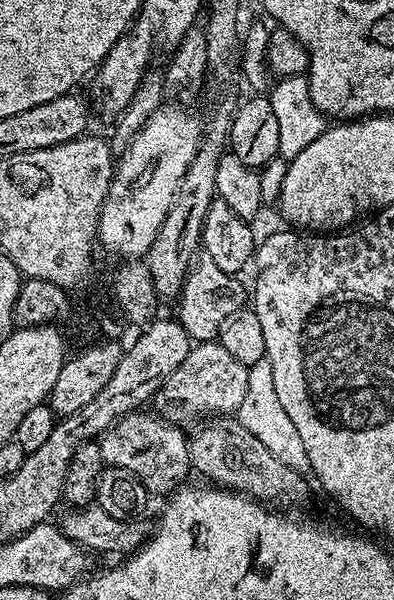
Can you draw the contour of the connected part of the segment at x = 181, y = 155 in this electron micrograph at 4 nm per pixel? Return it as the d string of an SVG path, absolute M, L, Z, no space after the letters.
M161 105L159 110L146 120L146 124L138 132L138 136L119 155L112 172L112 183L108 189L106 200L100 213L100 229L98 242L112 254L121 254L121 259L136 260L147 255L154 244L154 236L158 236L158 228L162 228L162 220L166 220L166 212L176 199L178 188L194 160L200 147L202 137L202 118L183 110L180 106Z

